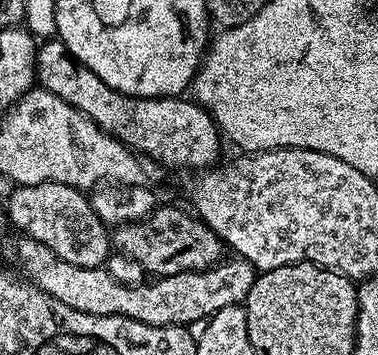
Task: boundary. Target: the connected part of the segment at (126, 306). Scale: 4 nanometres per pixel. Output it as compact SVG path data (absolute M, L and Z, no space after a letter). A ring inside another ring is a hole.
M45 243L27 245L27 257L23 257L19 267L27 273L25 277L30 284L59 301L63 309L75 308L97 316L119 314L150 325L184 327L190 326L190 321L202 322L212 317L221 311L221 307L243 305L257 276L255 266L246 258L231 255L228 261L220 260L206 269L152 280L152 285L122 285L113 274L106 273L106 268L82 269L73 263L65 263L65 259L49 251Z

